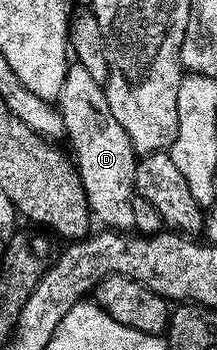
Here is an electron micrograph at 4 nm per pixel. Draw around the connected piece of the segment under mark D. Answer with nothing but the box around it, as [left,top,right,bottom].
[58,64,138,231]

